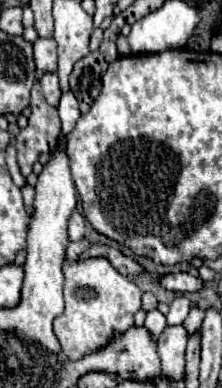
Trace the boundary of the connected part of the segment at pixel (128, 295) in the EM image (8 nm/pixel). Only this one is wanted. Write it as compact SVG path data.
M87 258L63 264L65 312L55 318L55 336L69 360L105 346L113 332L125 332L133 324L135 312L141 308L141 290L129 278L121 276L107 258Z

